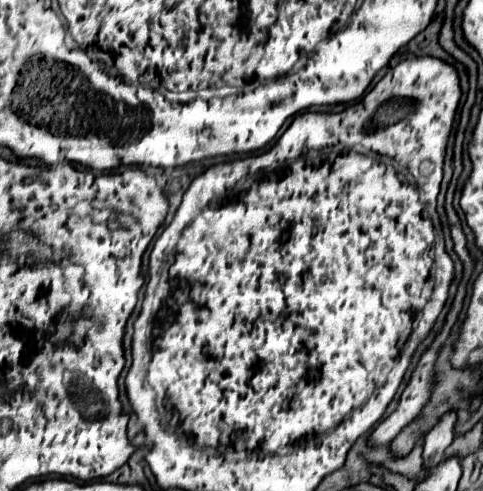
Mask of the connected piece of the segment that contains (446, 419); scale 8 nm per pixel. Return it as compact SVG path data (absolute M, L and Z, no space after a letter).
M448 410L446 414L440 416L436 426L426 434L424 454L422 454L424 456L424 468L430 468L442 460L444 450L450 446L450 442L454 438L456 422L458 422L456 410Z

